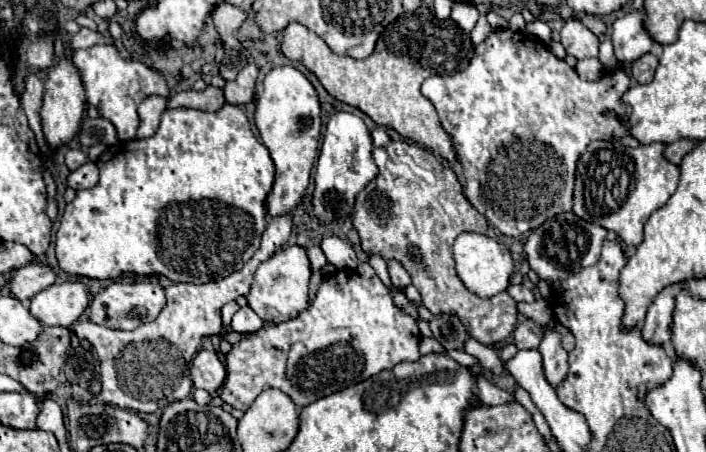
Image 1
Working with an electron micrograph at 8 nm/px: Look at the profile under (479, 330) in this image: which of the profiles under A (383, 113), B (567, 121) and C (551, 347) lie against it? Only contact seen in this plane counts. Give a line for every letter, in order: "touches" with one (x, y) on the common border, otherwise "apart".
A: touches (428, 148)
B: touches (473, 206)
C: apart

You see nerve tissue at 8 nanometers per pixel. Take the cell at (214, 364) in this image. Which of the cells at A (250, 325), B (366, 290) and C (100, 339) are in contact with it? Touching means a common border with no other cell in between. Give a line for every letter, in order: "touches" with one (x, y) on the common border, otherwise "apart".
A: apart
B: touches (225, 374)
C: touches (188, 369)

